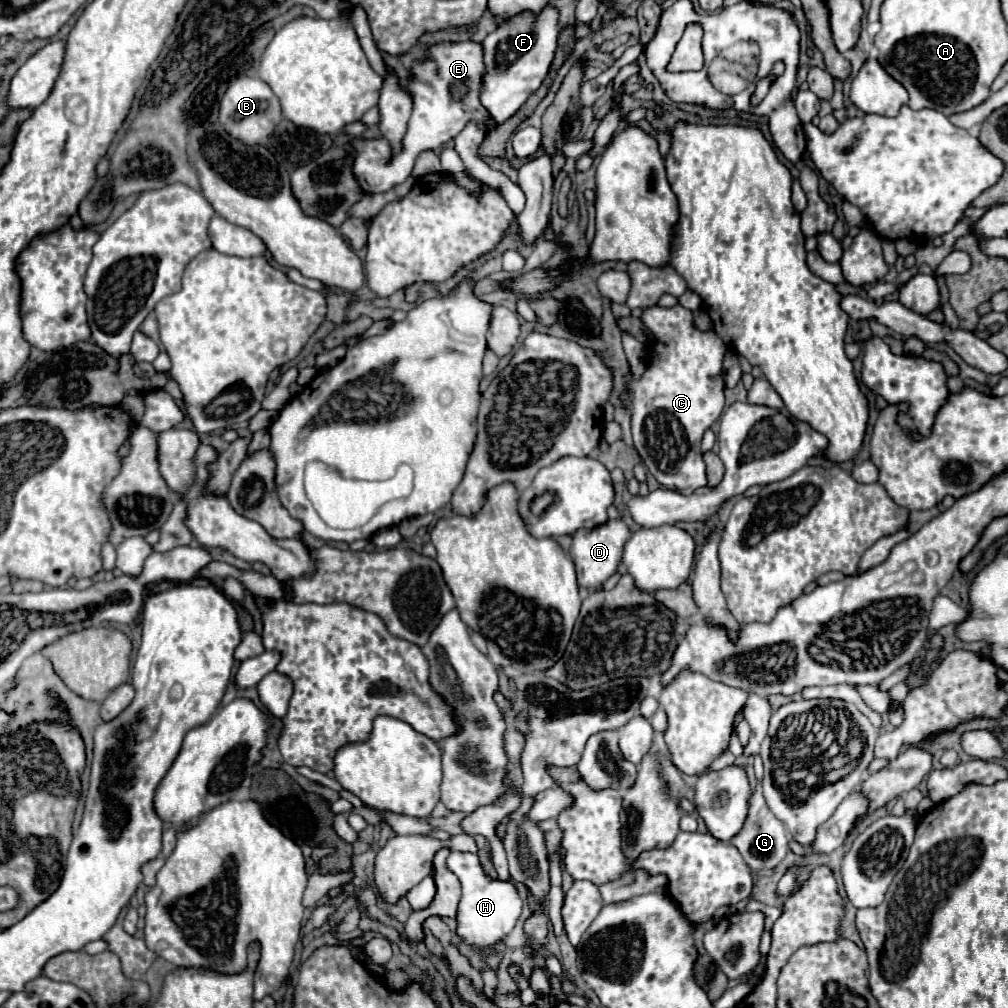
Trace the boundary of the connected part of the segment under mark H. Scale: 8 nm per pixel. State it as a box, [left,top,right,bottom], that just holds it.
[446,852,522,960]

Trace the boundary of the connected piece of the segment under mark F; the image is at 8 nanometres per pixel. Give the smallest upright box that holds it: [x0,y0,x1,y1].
[480,4,560,124]

